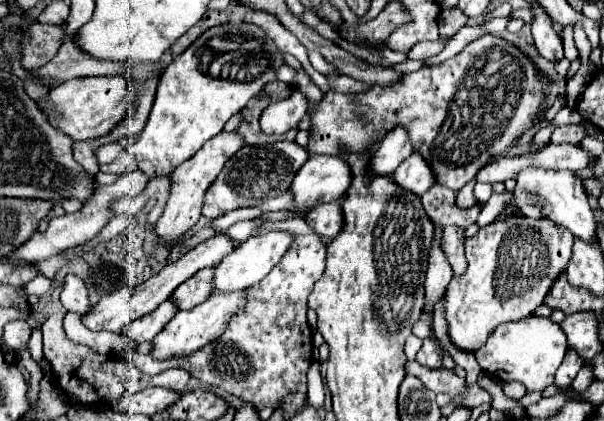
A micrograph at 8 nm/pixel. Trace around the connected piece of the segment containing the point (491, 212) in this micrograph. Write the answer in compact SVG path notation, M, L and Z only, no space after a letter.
M504 190L501 193L493 193L476 220L479 227L483 228L493 222L503 211L505 203L510 200L513 200L512 191Z

